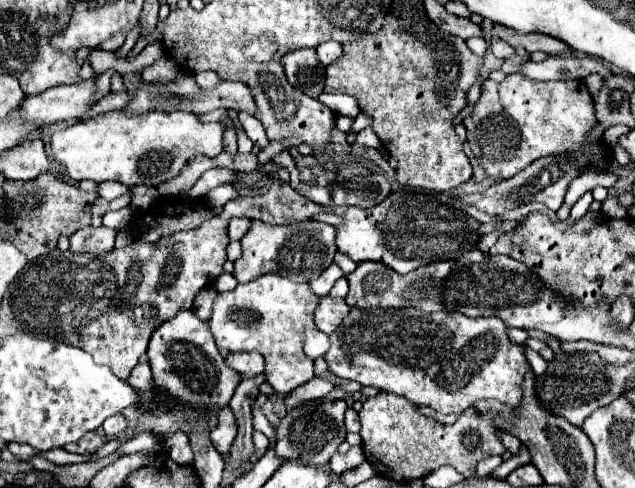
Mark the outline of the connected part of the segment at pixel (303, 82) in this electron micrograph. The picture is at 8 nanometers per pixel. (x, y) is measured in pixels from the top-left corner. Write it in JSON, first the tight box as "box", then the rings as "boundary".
{"box":[281,49,325,97],"boundary":[[[295,49],[281,57],[287,81],[309,97],[317,97],[323,91],[325,65],[315,55],[315,49]]]}

